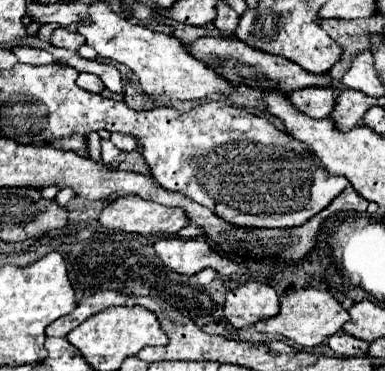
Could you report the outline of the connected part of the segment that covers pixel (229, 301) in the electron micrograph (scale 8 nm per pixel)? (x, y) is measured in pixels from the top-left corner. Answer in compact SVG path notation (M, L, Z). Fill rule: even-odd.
M247 282L231 290L225 298L225 318L231 326L243 328L257 320L271 318L279 312L279 296L275 288L261 282Z

